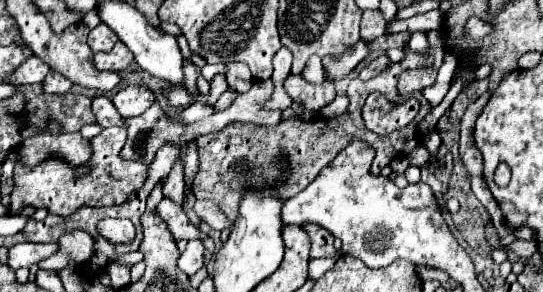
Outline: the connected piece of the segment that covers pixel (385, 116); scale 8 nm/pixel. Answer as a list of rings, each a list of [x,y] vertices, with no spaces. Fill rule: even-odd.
[[[370,93],[364,103],[364,123],[370,131],[386,135],[398,127],[404,127],[418,114],[420,104],[414,97],[394,105],[382,93]]]

